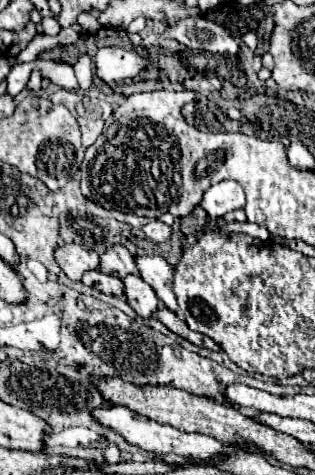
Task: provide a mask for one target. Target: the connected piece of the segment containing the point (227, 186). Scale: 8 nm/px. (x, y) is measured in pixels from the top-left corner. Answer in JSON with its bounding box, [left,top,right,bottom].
[202,181,244,219]

